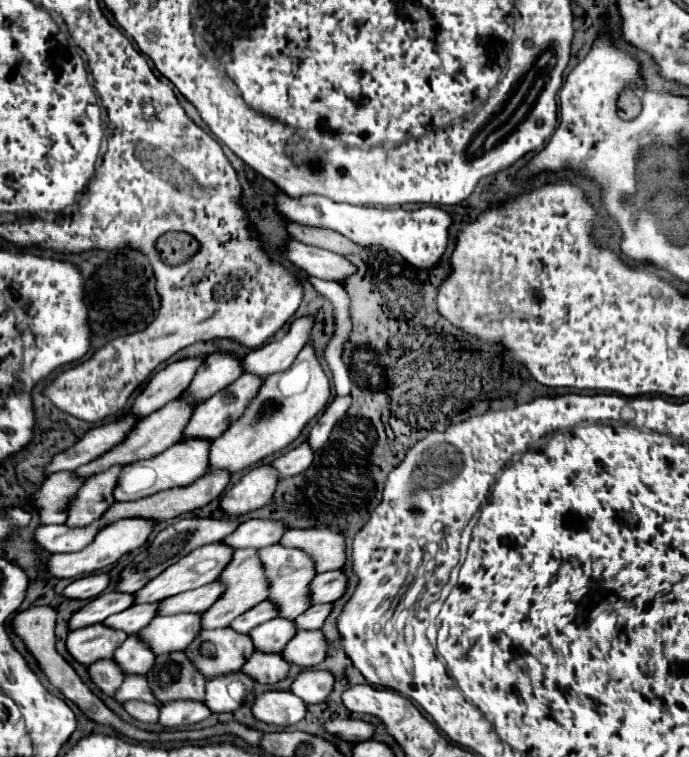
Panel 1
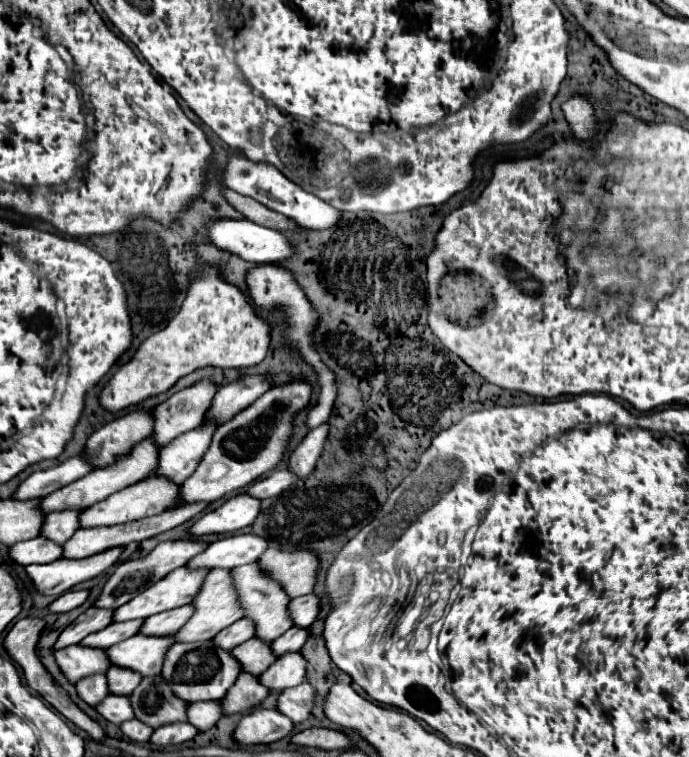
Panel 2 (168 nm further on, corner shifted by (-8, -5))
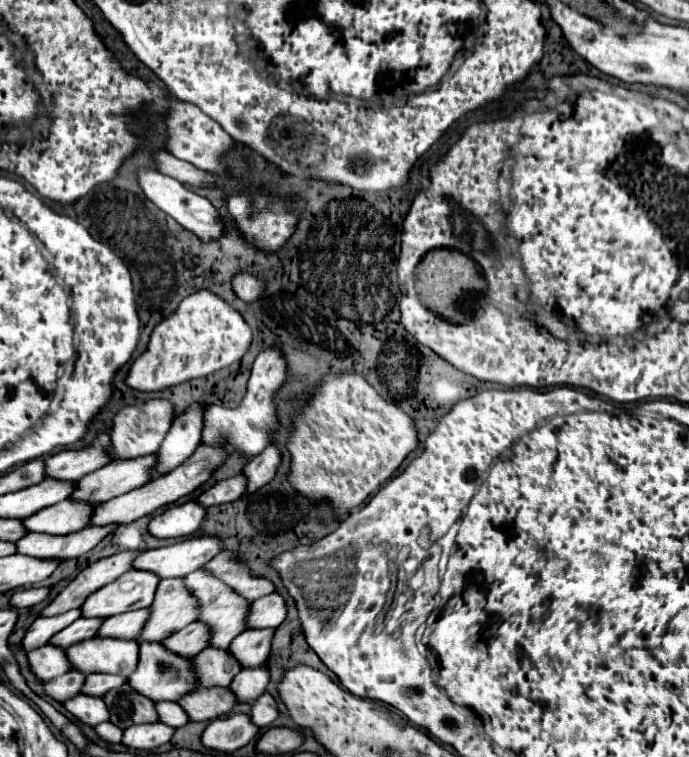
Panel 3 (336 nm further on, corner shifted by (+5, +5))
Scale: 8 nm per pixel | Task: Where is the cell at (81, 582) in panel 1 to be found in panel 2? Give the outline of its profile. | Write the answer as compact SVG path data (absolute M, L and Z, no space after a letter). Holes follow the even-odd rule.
M80 590L80 592L66 592L62 596L58 596L52 604L48 604L48 612L54 612L54 614L62 614L62 612L70 612L72 608L80 606L84 600L88 598L88 592L86 590Z

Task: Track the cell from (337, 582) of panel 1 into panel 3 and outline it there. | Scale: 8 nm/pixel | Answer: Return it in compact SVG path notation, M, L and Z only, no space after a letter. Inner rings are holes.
M279 592L267 594L251 604L249 628L277 628L287 616L285 600Z

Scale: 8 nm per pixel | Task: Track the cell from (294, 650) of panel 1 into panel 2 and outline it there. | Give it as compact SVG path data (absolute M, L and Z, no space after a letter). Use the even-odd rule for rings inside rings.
M292 652L288 656L284 656L284 658L278 658L260 676L260 684L264 684L266 688L270 688L274 692L282 692L286 688L302 684L304 676L306 676L306 660L302 658L302 654Z

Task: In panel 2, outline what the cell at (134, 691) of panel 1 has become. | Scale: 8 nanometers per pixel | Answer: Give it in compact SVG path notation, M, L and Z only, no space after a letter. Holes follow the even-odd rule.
M114 694L106 696L106 700L102 700L96 706L96 712L116 726L120 726L124 720L132 718L132 706L126 696L114 696Z

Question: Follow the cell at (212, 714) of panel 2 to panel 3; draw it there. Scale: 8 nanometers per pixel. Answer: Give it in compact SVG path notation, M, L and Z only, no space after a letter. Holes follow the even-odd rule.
M163 700L163 702L157 702L157 710L159 710L159 720L161 722L167 722L169 726L175 726L175 728L181 728L189 722L189 716L187 712L179 706L179 702L169 702L169 700Z

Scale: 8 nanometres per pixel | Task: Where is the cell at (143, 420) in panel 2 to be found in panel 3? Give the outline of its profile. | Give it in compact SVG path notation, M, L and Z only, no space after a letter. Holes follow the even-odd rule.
M97 432L95 440L81 450L61 450L45 460L47 476L59 480L81 480L83 476L107 466L111 456L107 448L111 446L111 436L107 432Z

